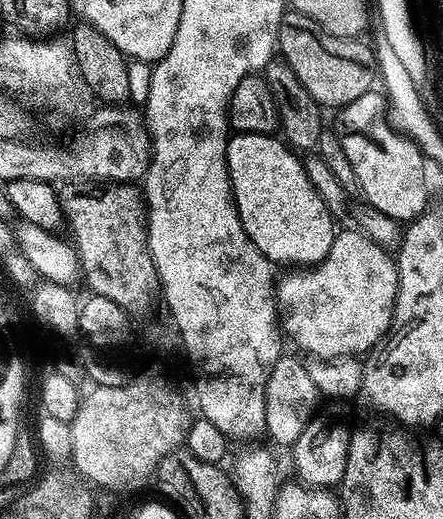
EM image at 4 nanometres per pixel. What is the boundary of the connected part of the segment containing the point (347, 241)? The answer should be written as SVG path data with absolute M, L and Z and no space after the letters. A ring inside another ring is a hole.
M354 227L344 228L342 231L336 232L335 242L333 247L329 247L329 255L325 255L325 259L308 264L306 267L295 267L287 274L280 276L277 281L275 290L275 303L277 306L277 321L281 326L282 332L296 345L299 349L304 349L308 353L308 358L311 359L333 359L334 357L359 357L372 352L386 338L391 328L391 316L395 310L395 296L397 295L397 287L399 286L399 266L396 258L391 257L384 246L379 245L371 237L367 236L366 232L353 229Z

